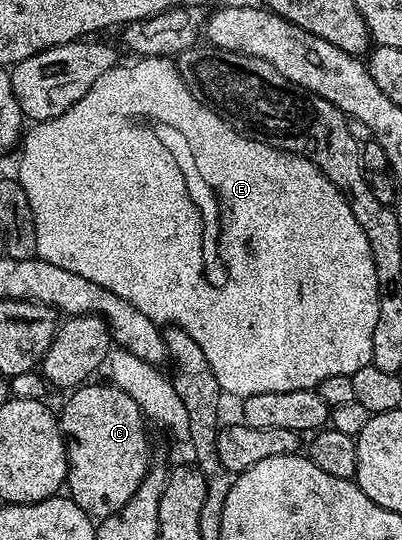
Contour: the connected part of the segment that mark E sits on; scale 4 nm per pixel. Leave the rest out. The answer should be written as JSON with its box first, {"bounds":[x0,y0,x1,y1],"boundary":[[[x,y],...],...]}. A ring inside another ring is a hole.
{"bounds":[16,58,380,392],"boundary":[[[138,58],[130,61],[134,62],[128,63],[127,66],[119,64],[108,68],[108,72],[104,72],[104,76],[99,76],[96,79],[96,84],[92,84],[92,88],[88,88],[88,92],[84,92],[84,96],[80,96],[80,100],[76,100],[76,104],[72,104],[72,108],[68,108],[68,112],[64,112],[47,122],[33,123],[21,143],[22,159],[18,162],[16,180],[24,188],[24,192],[28,196],[28,204],[32,208],[32,216],[36,224],[37,257],[43,258],[48,264],[56,264],[56,268],[65,268],[67,272],[76,272],[76,276],[84,276],[84,280],[92,280],[95,284],[100,284],[100,288],[108,288],[108,292],[116,292],[116,296],[128,300],[128,304],[134,304],[136,308],[144,312],[145,316],[150,317],[154,323],[179,326],[184,332],[188,332],[188,335],[192,336],[192,339],[196,340],[197,344],[202,348],[216,380],[219,382],[221,389],[226,392],[228,390],[242,390],[241,392],[277,390],[278,392],[288,392],[290,390],[290,370],[298,370],[298,390],[306,390],[306,378],[319,378],[322,381],[322,370],[338,370],[340,375],[351,376],[358,371],[359,366],[371,365],[372,332],[376,332],[378,300],[380,297],[378,281],[376,280],[376,268],[372,260],[372,248],[368,248],[368,236],[354,234],[356,216],[346,218],[346,205],[341,192],[337,190],[334,194],[330,194],[330,189],[334,186],[331,183],[328,183],[327,186],[322,186],[322,181],[326,178],[323,174],[318,178],[314,178],[314,174],[318,170],[315,166],[310,170],[306,170],[306,165],[310,162],[307,158],[300,159],[300,164],[298,164],[296,170],[294,170],[294,162],[282,162],[282,160],[280,160],[280,170],[258,170],[258,154],[266,154],[266,143],[257,140],[247,140],[243,134],[233,133],[226,121],[216,112],[208,109],[200,99],[192,96],[192,92],[187,88],[180,76],[177,65],[171,59]]]}

